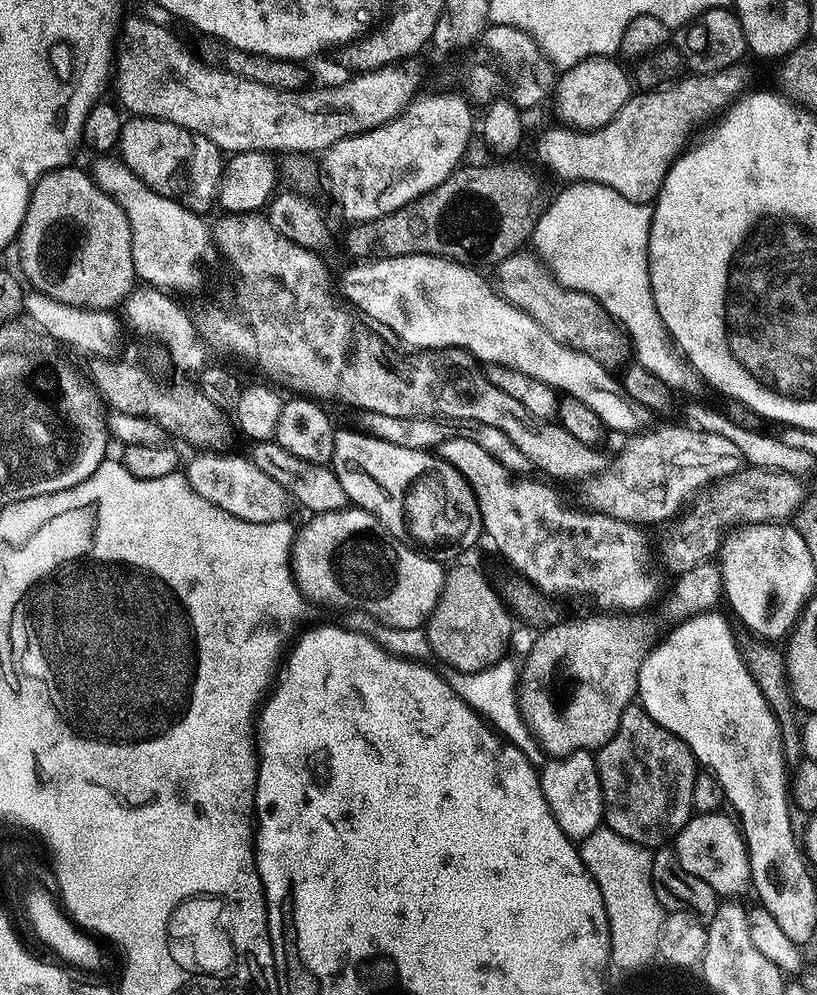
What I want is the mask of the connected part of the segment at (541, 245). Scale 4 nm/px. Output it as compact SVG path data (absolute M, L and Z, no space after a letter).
M583 182L564 186L551 204L552 201L538 218L530 244L536 247L535 255L552 273L553 280L564 288L593 296L613 316L630 339L635 363L662 378L662 382L677 393L694 391L698 376L676 358L677 353L670 345L668 332L654 306L648 273L652 208L622 198L618 190L610 190L605 184Z

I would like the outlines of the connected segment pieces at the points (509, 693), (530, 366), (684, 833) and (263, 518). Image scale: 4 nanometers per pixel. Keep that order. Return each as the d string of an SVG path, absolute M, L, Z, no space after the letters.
M505 658L492 668L478 672L455 672L451 675L449 684L456 696L462 698L471 708L480 713L508 742L525 754L530 763L537 768L546 762L546 753L537 742L528 724L520 712L518 697L519 673L517 665Z
M380 256L371 262L357 264L360 265L350 269L344 276L343 295L347 303L363 313L373 325L381 324L376 326L389 328L404 343L401 345L412 350L460 348L475 356L481 365L497 364L510 366L510 370L522 370L522 374L538 378L538 382L556 389L557 393L578 398L578 402L586 402L586 406L598 414L605 429L611 431L613 428L623 434L638 434L649 427L648 408L627 396L623 383L617 377L615 380L612 377L615 375L609 369L586 353L558 342L541 324L534 322L530 314L518 310L518 306L504 299L490 280L488 285L487 278L480 273L483 271L444 256Z
M723 811L693 814L675 836L674 851L683 868L694 874L694 878L702 878L706 886L715 890L717 897L736 898L750 884L748 845L744 842L739 823L724 815Z
M205 452L193 455L189 462L186 475L190 486L206 502L214 502L222 510L242 518L246 522L278 522L288 520L288 511L294 508L294 501L287 490L278 486L270 474L258 470L258 466L247 455L221 454L218 452Z

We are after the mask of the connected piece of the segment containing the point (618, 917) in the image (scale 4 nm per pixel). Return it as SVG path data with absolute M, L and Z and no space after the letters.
M607 826L596 828L578 847L583 865L594 878L606 906L608 931L611 934L611 963L615 967L617 964L620 968L640 970L644 964L657 959L658 934L664 917L663 908L653 890L652 852L622 838Z

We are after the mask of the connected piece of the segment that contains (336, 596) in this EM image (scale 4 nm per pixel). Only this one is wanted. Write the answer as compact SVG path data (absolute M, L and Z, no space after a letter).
M349 506L337 512L318 512L308 519L312 520L306 521L295 533L290 555L292 578L296 581L296 586L300 589L300 593L304 596L305 601L312 603L313 600L314 603L321 604L324 608L345 608L348 612L365 612L366 615L373 616L372 620L375 623L384 624L386 627L423 629L427 625L428 615L432 613L438 598L442 594L442 586L444 585L444 577L446 575L445 565L440 565L436 558L417 550L415 547L409 546L405 541L395 540L381 526L378 517L374 513L366 511L365 508Z

